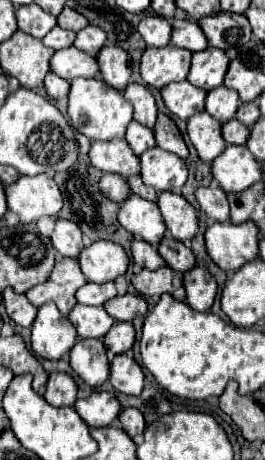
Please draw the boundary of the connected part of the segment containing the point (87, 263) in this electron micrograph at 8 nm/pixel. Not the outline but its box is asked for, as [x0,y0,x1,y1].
[78,240,130,284]

